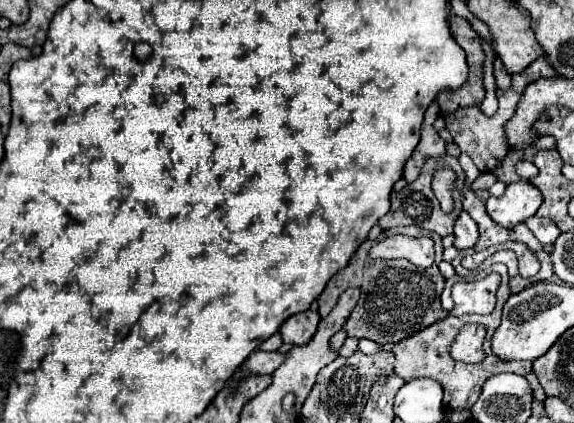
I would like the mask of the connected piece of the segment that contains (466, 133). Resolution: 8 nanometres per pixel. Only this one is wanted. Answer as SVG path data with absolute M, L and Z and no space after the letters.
M540 57L538 61L534 61L530 67L526 67L522 73L518 75L512 75L512 89L508 91L502 91L498 89L498 101L500 101L500 107L496 111L496 115L492 117L486 117L480 107L466 107L466 109L458 109L456 113L452 115L446 115L446 129L450 131L450 135L454 137L454 143L462 149L462 153L470 155L470 159L474 161L474 165L482 171L482 173L488 173L488 171L494 171L498 161L510 151L508 149L508 141L506 141L506 123L514 117L516 113L516 107L522 99L522 93L524 89L536 81L536 79L542 79L542 77L558 77L556 69L550 65L548 57Z

